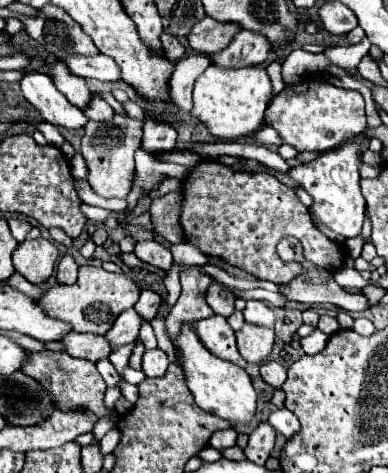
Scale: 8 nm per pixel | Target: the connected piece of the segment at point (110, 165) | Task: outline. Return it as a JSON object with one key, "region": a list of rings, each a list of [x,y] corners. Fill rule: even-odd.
{"region":[[[115,115],[113,121],[97,123],[89,121],[85,125],[85,135],[81,139],[81,153],[87,163],[87,181],[99,197],[127,197],[131,187],[131,177],[135,171],[133,153],[141,147],[141,127],[143,123],[131,117]]]}

